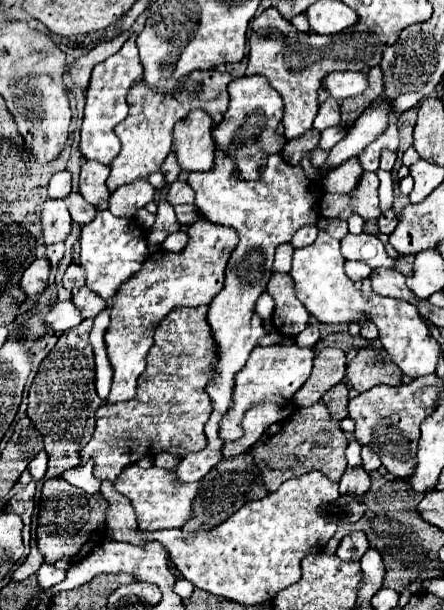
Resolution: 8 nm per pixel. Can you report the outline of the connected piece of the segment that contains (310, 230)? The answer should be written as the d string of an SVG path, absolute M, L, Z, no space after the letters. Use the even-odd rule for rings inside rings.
M306 225L306 227L302 227L302 229L298 229L298 231L294 233L292 245L294 245L296 249L298 249L298 247L306 247L306 245L314 243L316 235L318 235L318 227L316 227L316 225Z

